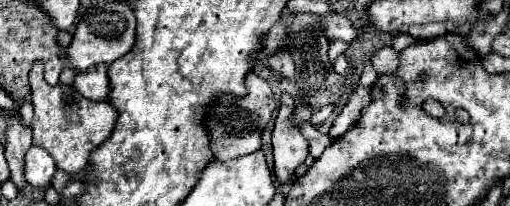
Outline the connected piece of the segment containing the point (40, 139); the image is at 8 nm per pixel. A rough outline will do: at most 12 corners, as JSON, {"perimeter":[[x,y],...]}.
{"perimeter":[[29,73],[33,145],[67,173],[115,127],[117,111]]}

